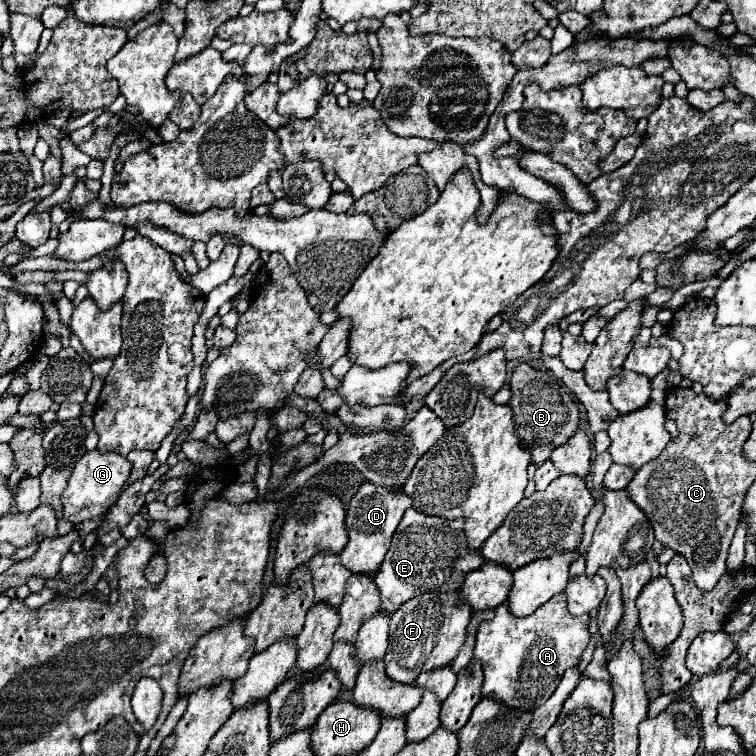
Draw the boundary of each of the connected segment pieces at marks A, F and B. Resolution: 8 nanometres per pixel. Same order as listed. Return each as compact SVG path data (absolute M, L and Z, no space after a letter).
M558 593L528 617L514 617L506 603L498 605L492 621L480 623L474 659L484 667L482 695L496 695L508 707L534 709L558 687L564 671L576 667L590 643L590 615L570 615L566 593Z
M460 591L424 593L406 601L390 617L390 645L384 655L386 673L394 681L414 683L420 671L450 665L466 641L466 627L472 619L472 607L458 603Z
M520 363L514 369L510 379L510 389L512 389L512 397L508 405L514 411L516 433L522 439L522 443L532 451L532 461L536 465L542 465L546 459L550 459L552 447L566 443L572 437L572 433L578 429L576 401L570 397L566 387L558 385L558 381L552 375L534 369L528 363Z

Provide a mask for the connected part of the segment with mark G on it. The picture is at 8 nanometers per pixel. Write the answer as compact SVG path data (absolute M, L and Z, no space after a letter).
M100 451L86 453L76 463L68 479L68 487L64 489L64 495L62 495L64 519L78 525L82 521L90 521L104 515L104 511L108 511L110 505L116 503L120 491L126 487L130 479L130 471L132 471L132 463L126 457L120 457L116 453L100 453Z

